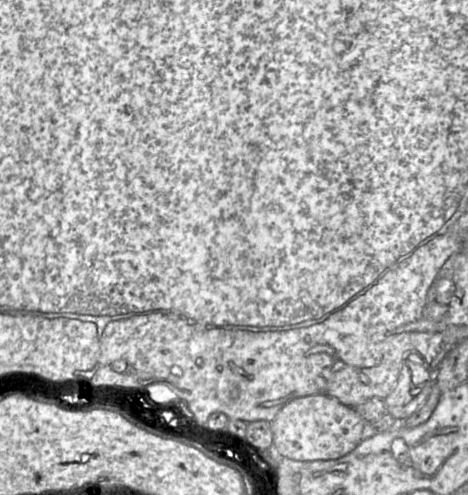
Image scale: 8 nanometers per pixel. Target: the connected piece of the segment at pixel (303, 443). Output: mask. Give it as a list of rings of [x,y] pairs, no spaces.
[[[309,395],[287,402],[271,421],[273,450],[295,461],[331,460],[353,451],[363,439],[366,421],[356,409],[327,395]]]

